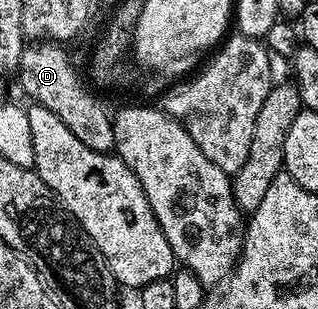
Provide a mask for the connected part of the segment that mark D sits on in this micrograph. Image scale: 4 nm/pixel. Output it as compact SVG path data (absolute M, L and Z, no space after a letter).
M53 41L27 44L26 48L22 50L22 58L16 70L18 81L22 84L23 91L31 97L29 100L48 107L48 111L52 111L56 115L56 119L60 119L60 123L64 123L64 127L68 127L68 131L72 131L72 135L76 135L76 139L80 139L80 143L84 143L84 147L92 147L92 151L109 153L114 149L114 122L111 114L109 112L106 114L105 107L86 90L87 82L84 77L84 82L82 82L77 67L70 62L69 55L62 49L65 48Z

